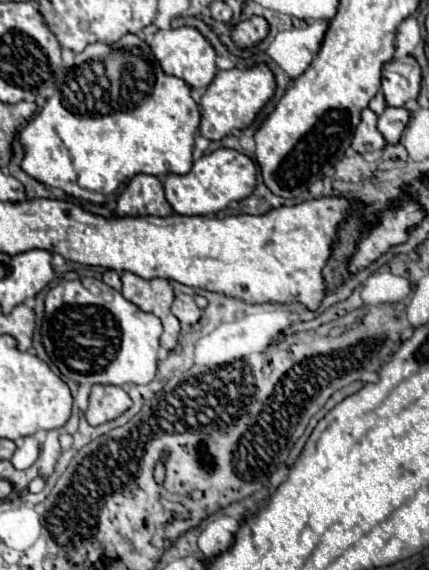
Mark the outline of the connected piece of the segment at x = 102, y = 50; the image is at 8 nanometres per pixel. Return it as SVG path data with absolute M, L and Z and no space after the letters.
M128 33L112 45L94 43L82 53L64 53L54 95L20 133L20 141L26 149L22 169L46 187L58 187L72 197L92 203L108 203L114 201L138 173L156 177L164 173L188 173L198 125L200 111L190 95L190 85L184 79L166 75L152 57L148 43Z

